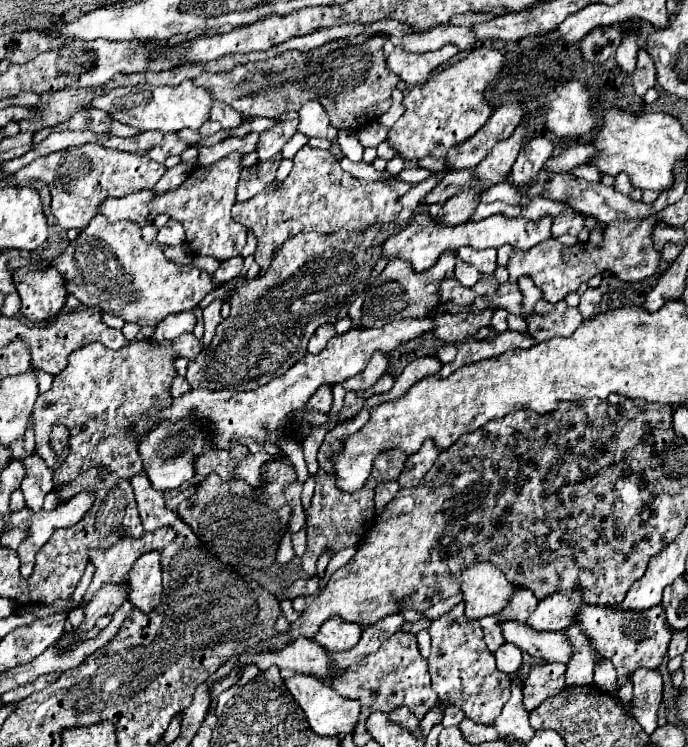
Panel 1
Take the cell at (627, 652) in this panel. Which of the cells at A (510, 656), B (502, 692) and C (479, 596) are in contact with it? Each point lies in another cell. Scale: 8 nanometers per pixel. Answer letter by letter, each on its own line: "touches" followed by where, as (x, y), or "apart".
A: apart
B: apart
C: apart

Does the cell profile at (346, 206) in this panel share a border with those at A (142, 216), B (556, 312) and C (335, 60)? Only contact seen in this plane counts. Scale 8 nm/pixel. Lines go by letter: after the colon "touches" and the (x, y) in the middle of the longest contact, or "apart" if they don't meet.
A: touches (235, 220)
B: apart
C: apart

